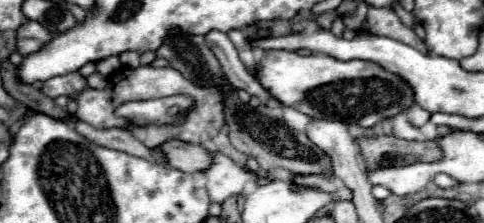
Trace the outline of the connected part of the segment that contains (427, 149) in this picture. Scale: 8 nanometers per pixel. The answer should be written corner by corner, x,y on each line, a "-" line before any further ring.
375,137
375,139
359,139
359,145
367,169
441,159
441,151
437,149
435,141
417,143
399,137

